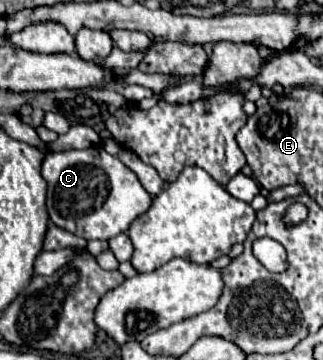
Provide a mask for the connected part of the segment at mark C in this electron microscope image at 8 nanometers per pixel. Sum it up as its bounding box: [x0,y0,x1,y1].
[42,145,152,241]

